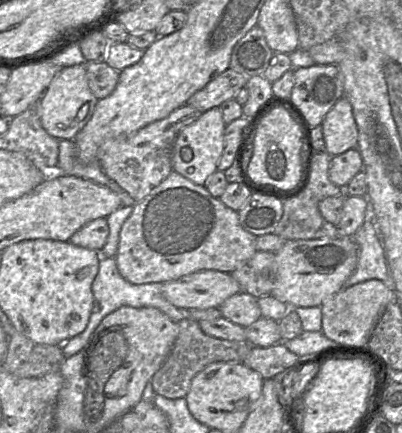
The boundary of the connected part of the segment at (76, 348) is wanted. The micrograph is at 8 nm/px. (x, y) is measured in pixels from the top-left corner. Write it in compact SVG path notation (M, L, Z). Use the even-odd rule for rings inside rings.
M101 257L99 261L98 273L92 283L94 306L89 318L89 322L82 333L76 335L75 337L72 337L64 344L62 344L62 351L64 356L67 358L82 350L89 342L91 335L100 324L102 319L109 313L122 306L131 306L135 308L154 307L164 312L176 323L179 323L181 320L186 318L186 310L177 308L163 296L162 286L163 283L132 284L125 280L120 274L115 257Z

